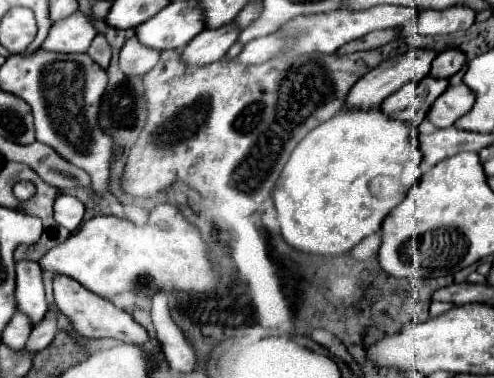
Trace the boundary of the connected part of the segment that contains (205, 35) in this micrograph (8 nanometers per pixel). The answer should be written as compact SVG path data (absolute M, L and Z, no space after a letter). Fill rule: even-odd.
M232 23L220 29L204 29L200 31L180 53L182 63L190 67L200 67L214 63L226 55L226 51L236 43L240 29Z

